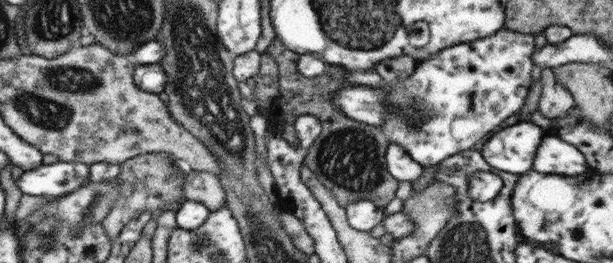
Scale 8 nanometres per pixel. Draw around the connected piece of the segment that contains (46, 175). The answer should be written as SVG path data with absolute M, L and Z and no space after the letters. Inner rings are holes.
M59 160L25 171L16 183L19 190L26 195L60 196L82 187L89 175L90 166L84 162Z

